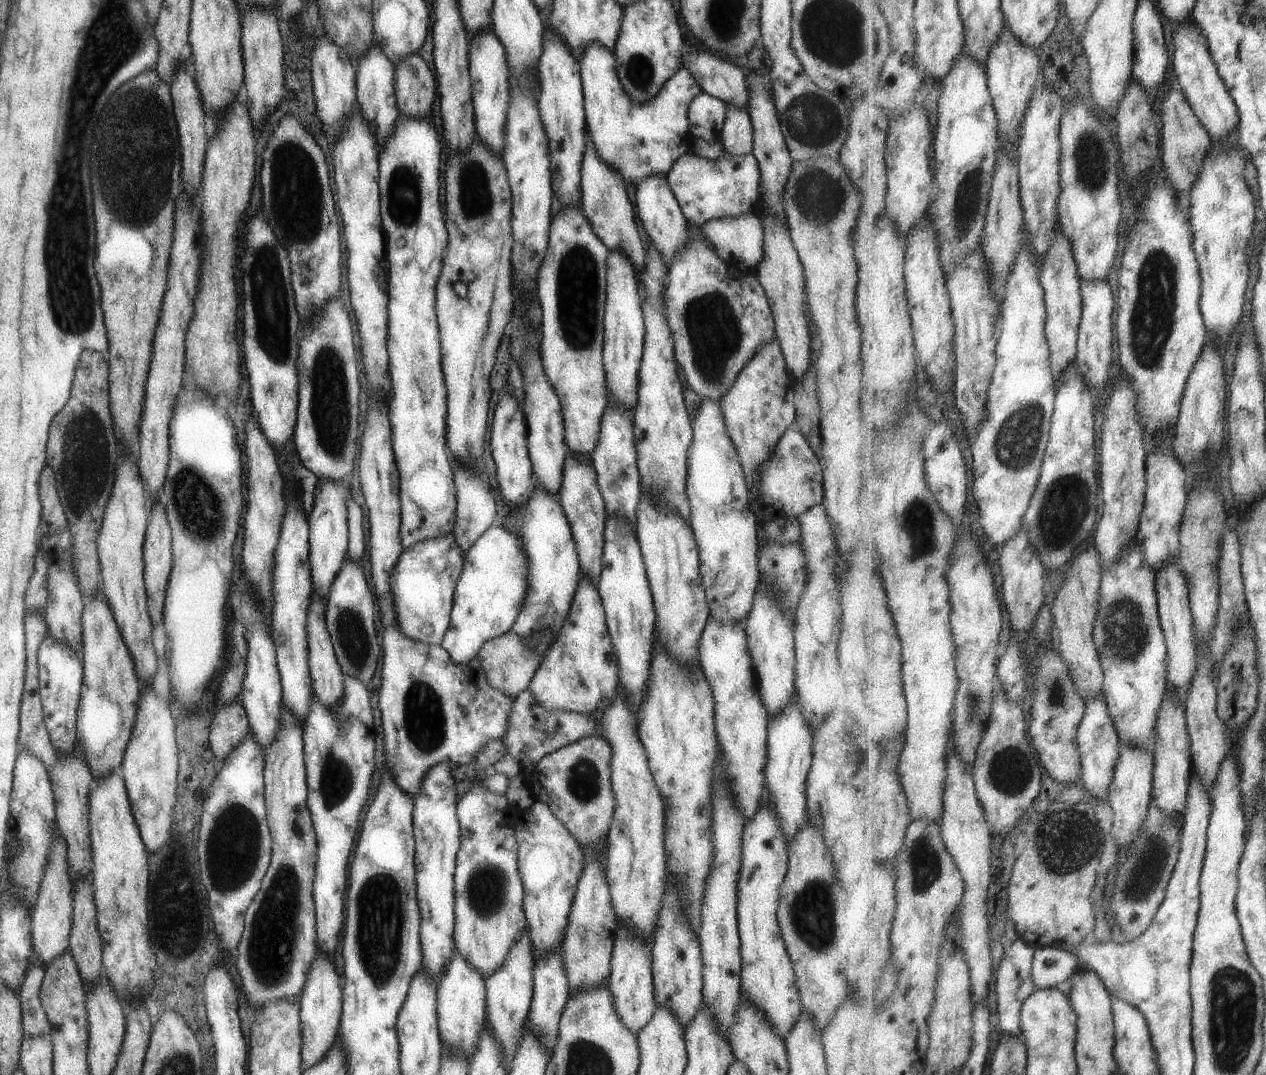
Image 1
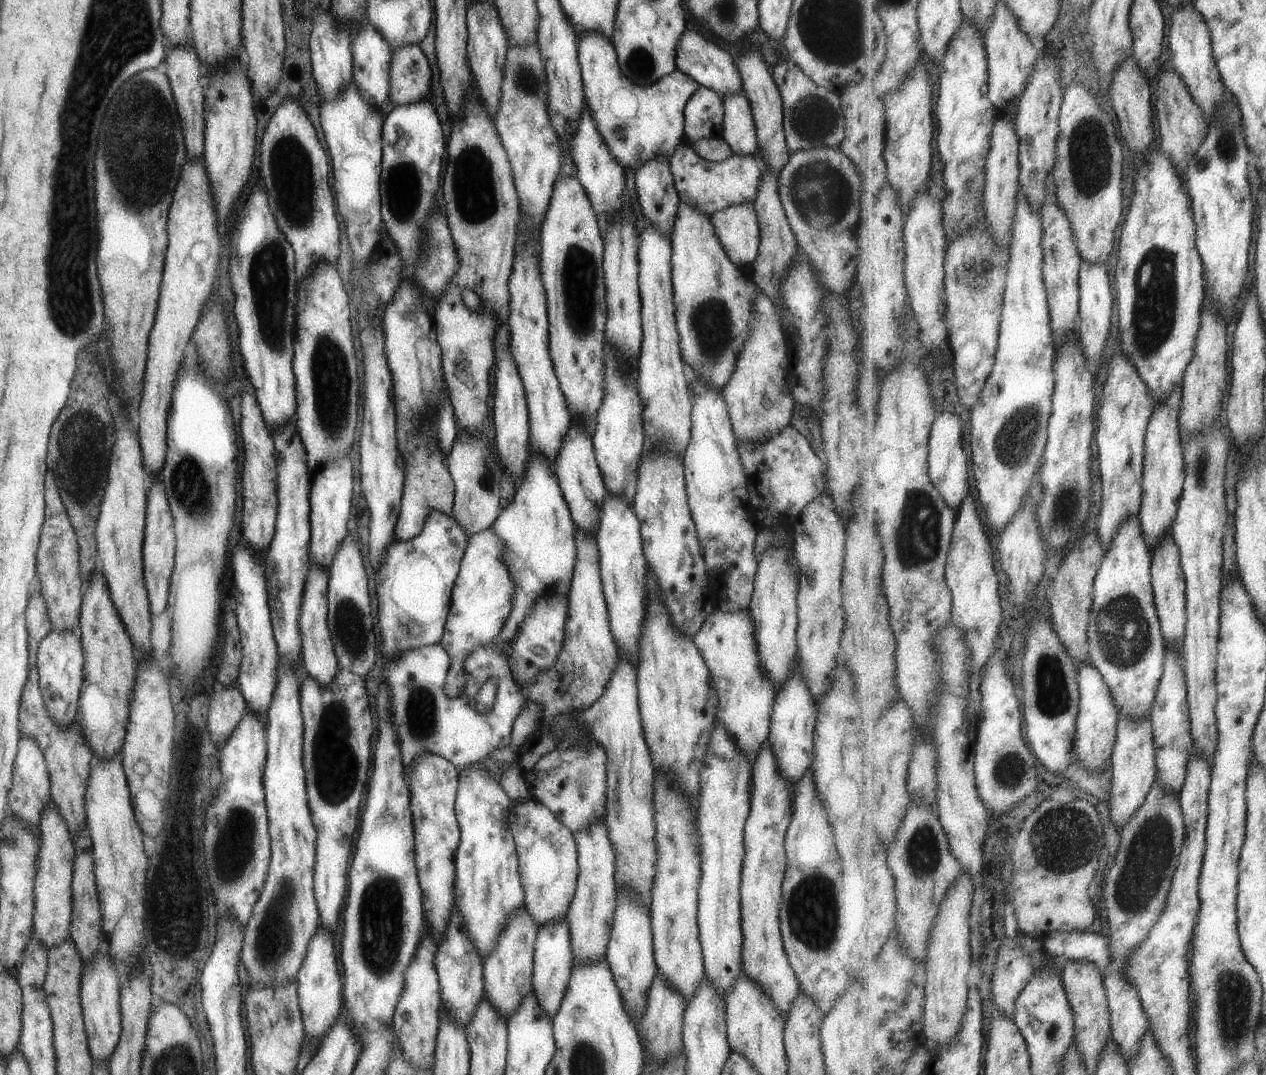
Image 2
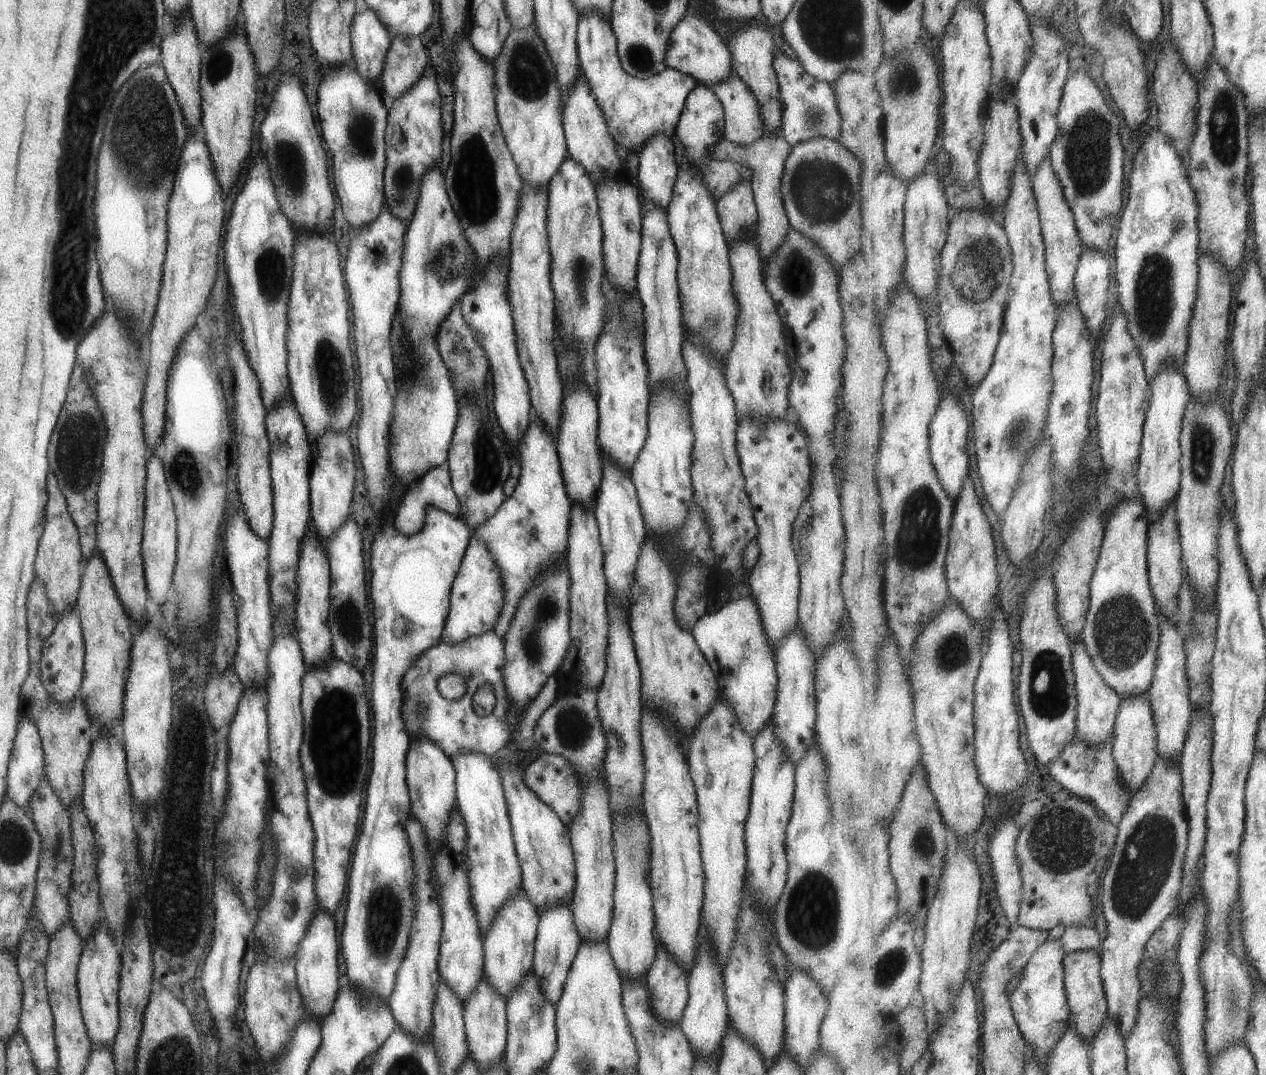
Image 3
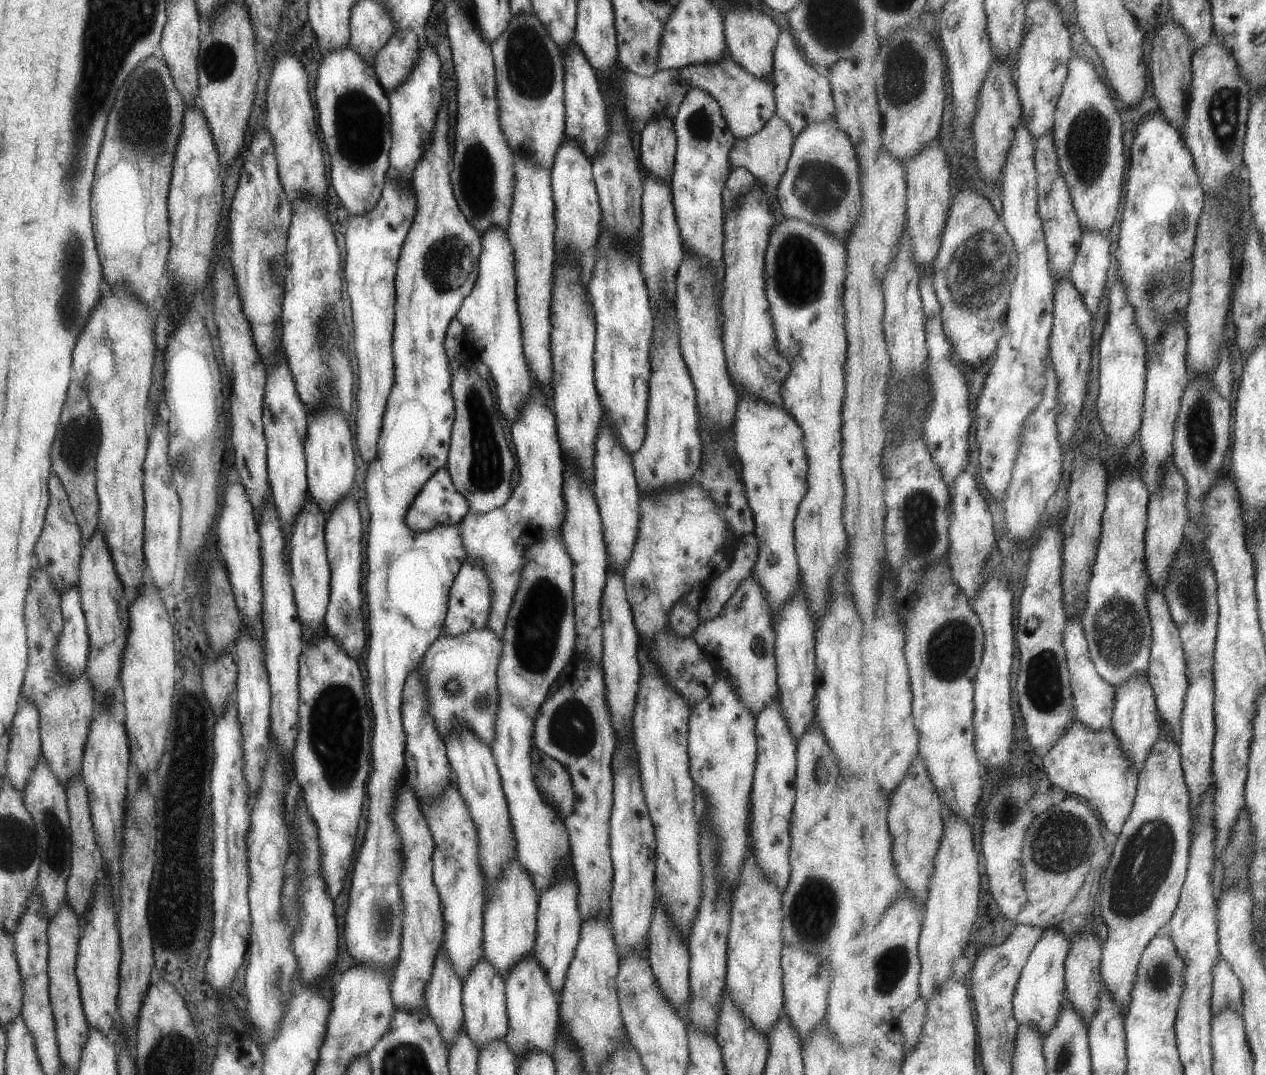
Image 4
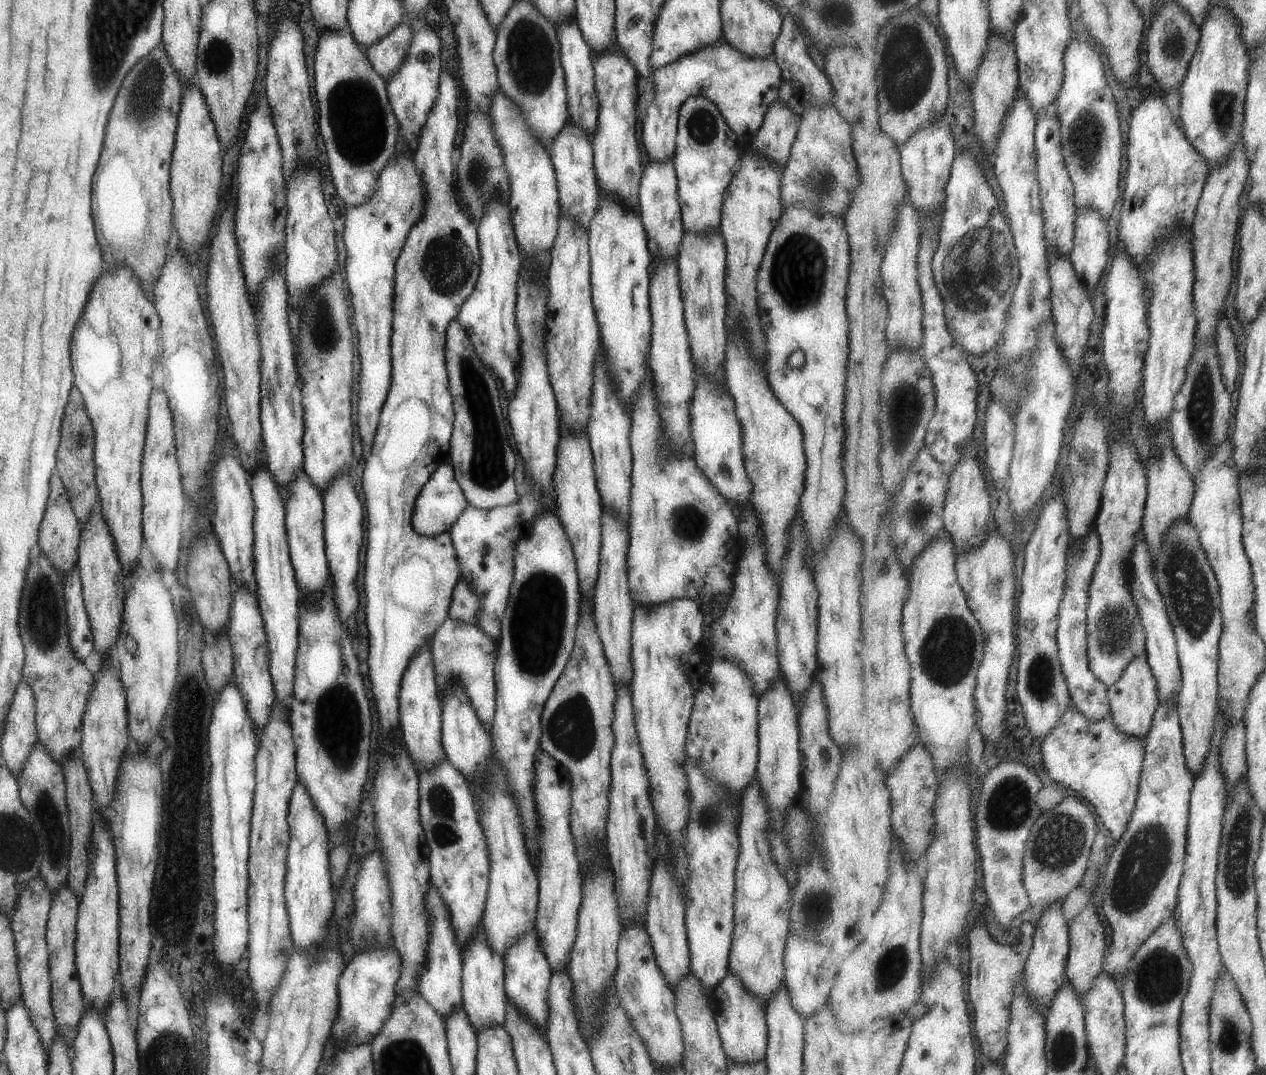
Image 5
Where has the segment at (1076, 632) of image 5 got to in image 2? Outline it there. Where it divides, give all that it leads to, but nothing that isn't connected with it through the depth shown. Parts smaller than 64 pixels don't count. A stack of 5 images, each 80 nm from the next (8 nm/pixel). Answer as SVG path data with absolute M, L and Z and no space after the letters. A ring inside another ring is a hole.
M1084 663L1078 666L1078 668L1081 701L1074 752L1088 771L1107 769L1112 766L1114 746L1118 741L1120 714L1115 706L1110 688L1107 686L1102 674L1091 664Z

